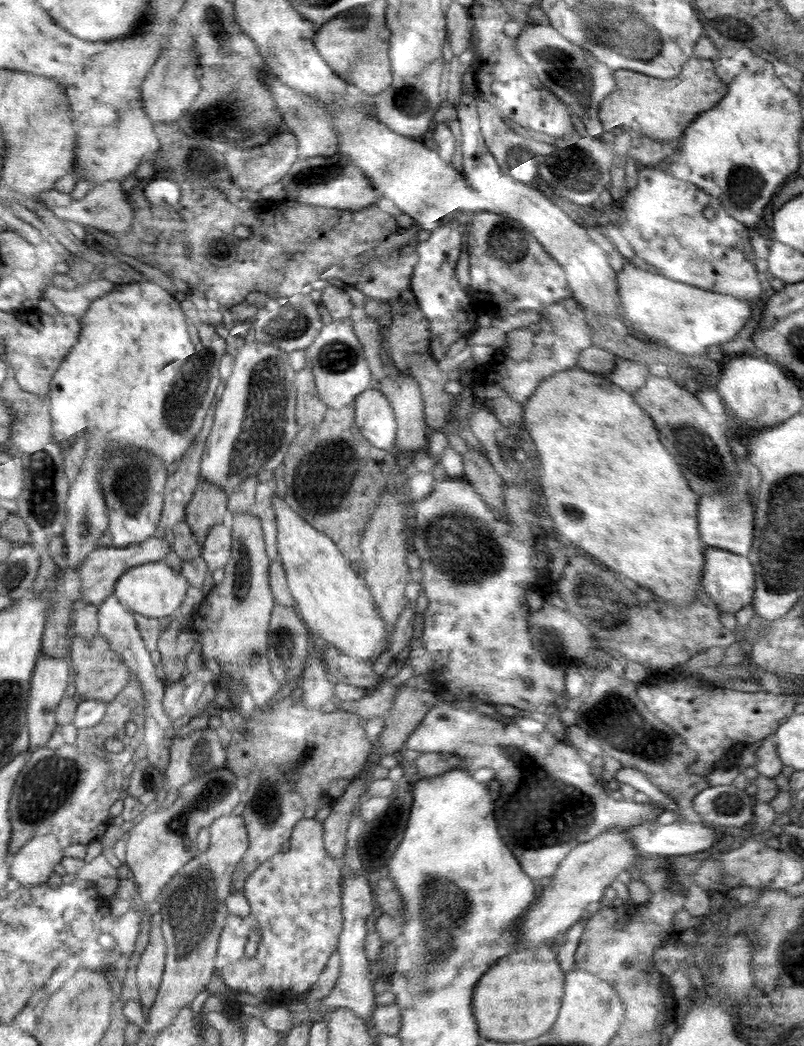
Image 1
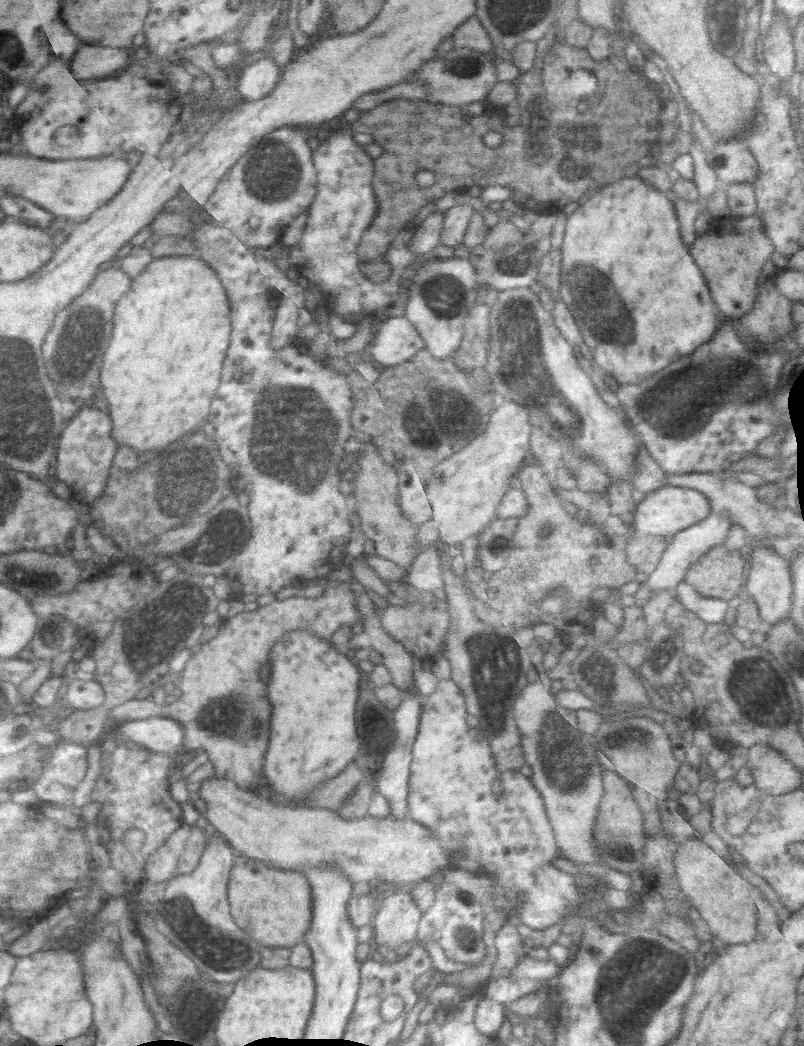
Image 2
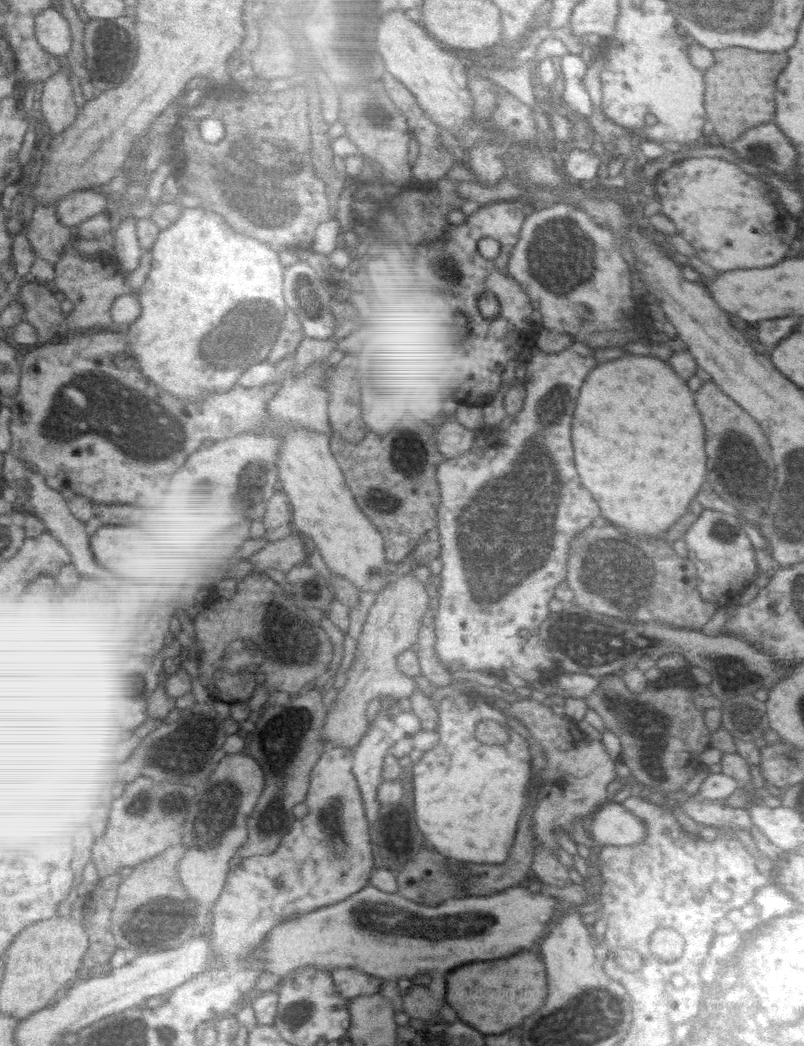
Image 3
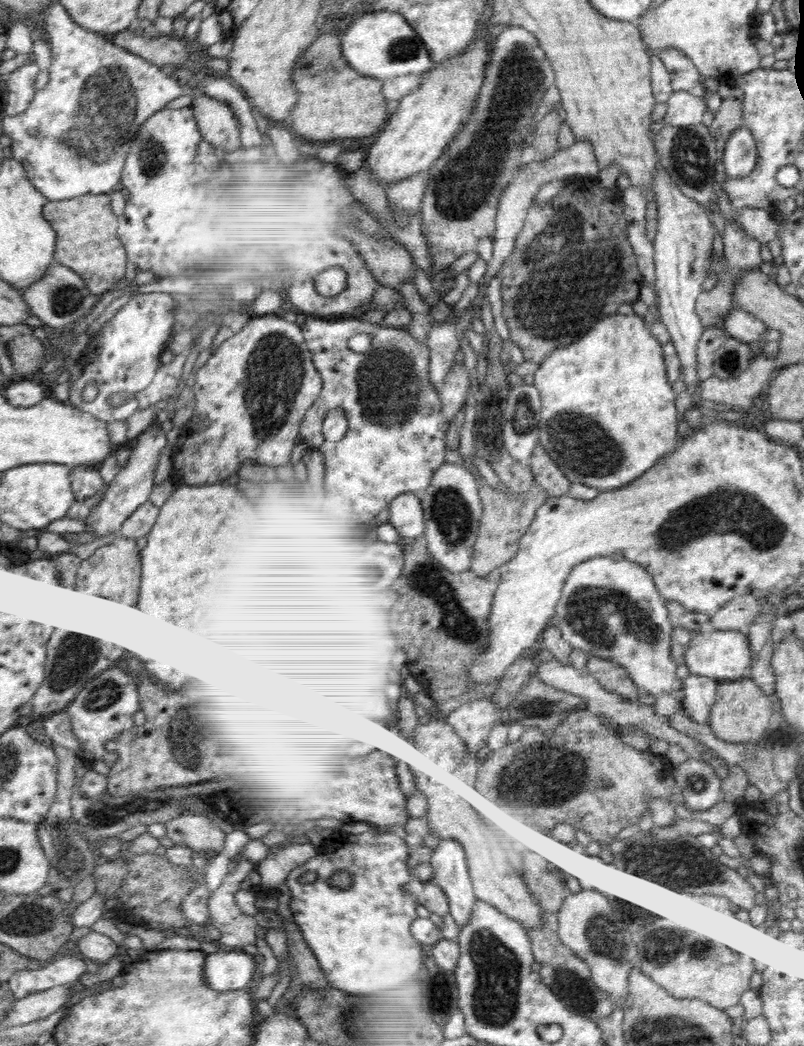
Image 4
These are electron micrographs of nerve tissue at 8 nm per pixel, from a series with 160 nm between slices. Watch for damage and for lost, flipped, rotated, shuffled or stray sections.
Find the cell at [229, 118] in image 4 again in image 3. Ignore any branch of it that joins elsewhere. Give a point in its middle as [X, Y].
[599, 12]

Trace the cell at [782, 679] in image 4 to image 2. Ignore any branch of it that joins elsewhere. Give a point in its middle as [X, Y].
[769, 585]

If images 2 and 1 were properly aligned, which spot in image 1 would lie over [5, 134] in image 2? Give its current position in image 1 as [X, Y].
[760, 263]

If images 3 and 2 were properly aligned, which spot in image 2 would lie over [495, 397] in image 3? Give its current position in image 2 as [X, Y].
[333, 323]

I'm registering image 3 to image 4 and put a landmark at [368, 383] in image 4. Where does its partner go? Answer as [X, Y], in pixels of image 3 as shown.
[459, 269]

